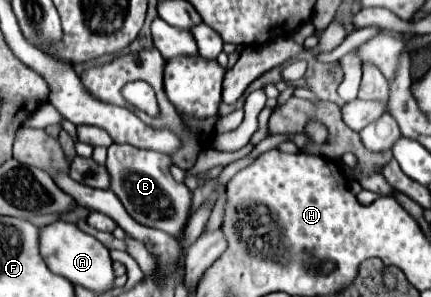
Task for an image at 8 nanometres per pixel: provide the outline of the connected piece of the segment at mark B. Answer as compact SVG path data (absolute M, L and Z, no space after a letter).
M113 143L107 147L107 171L111 177L111 191L121 199L125 211L141 225L179 235L187 223L191 209L191 191L171 177L173 159L169 155L139 149L133 145Z

